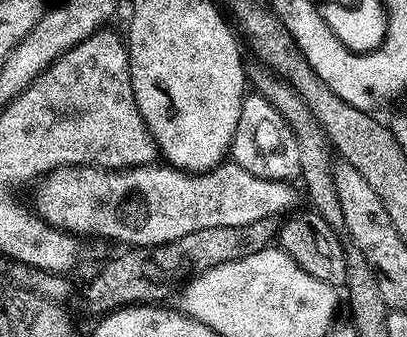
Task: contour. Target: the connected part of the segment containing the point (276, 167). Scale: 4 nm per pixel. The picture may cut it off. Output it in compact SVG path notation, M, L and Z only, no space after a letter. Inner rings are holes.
M256 93L247 94L242 100L240 121L236 121L232 159L256 177L277 181L294 181L299 178L300 149L296 145L293 129L272 104Z

